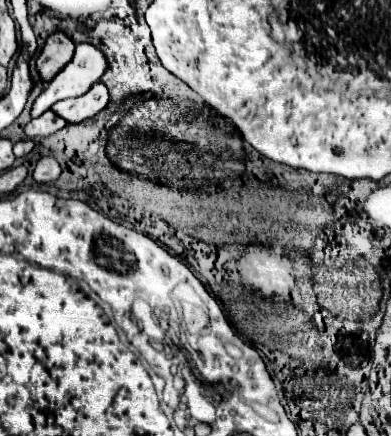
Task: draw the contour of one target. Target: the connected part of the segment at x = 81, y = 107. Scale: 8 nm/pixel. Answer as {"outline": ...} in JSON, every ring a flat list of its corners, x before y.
{"outline":[[97,82,95,86,91,86,89,92,85,92,79,98,55,102,51,110,55,114,59,114,63,120,77,124,77,122,83,122,83,120,95,116,97,112,101,112,107,106,107,102,109,102,109,92,103,82]]}

